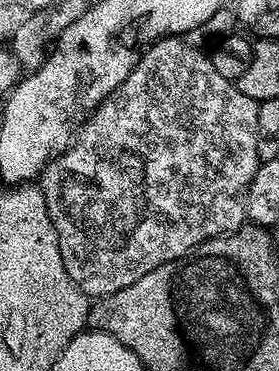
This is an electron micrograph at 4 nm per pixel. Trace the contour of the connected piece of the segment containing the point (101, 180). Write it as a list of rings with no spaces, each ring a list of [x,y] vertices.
[[[178,36],[162,38],[158,42],[154,42],[142,53],[142,58],[136,64],[136,68],[128,76],[128,80],[124,80],[124,84],[120,84],[120,88],[116,88],[111,94],[99,104],[88,115],[88,119],[83,121],[80,129],[77,131],[76,137],[71,141],[70,145],[62,151],[58,157],[51,160],[50,163],[42,170],[40,175],[40,185],[44,192],[44,200],[46,201],[46,211],[50,214],[52,224],[56,228],[56,236],[60,244],[60,256],[64,260],[64,268],[68,272],[68,276],[72,276],[75,282],[83,292],[91,299],[97,300],[106,294],[112,292],[120,292],[120,288],[128,288],[128,284],[136,284],[136,280],[140,280],[140,276],[148,276],[148,272],[152,272],[152,268],[160,268],[160,264],[168,264],[175,262],[178,258],[183,258],[186,254],[191,254],[200,244],[204,244],[208,240],[218,238],[221,234],[230,234],[233,230],[238,230],[247,221],[246,217],[246,201],[248,200],[248,184],[252,184],[252,176],[256,176],[256,168],[258,167],[258,129],[256,128],[256,116],[258,115],[258,104],[256,100],[252,100],[248,96],[244,96],[244,92],[240,92],[240,88],[231,79],[220,76],[220,72],[216,72],[216,68],[212,68],[212,60],[209,53],[205,49],[190,45],[189,41],[183,40]]]

